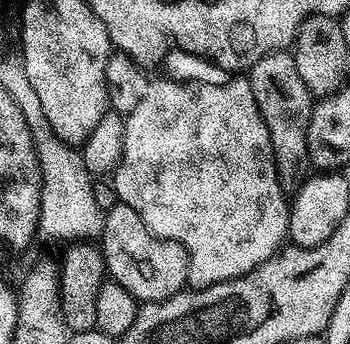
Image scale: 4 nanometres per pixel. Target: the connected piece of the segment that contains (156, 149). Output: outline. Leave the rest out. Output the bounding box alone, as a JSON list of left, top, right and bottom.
[110,78,290,289]

